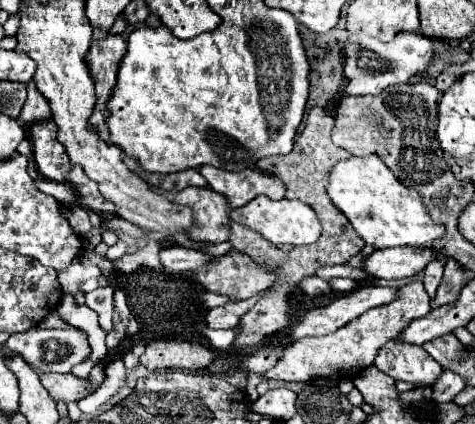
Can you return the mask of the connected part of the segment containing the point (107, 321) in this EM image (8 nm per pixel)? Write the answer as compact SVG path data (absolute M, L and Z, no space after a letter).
M109 284L85 294L85 304L98 314L100 327L108 334L112 329L114 314L113 305L114 286Z

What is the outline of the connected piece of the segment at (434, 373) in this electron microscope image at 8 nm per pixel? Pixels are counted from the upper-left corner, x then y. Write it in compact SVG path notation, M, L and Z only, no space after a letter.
M393 341L381 347L375 365L395 381L405 381L415 387L433 387L443 373L441 365L423 347Z

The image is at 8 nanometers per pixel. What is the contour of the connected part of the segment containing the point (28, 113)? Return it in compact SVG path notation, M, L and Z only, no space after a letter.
M31 81L27 85L27 101L23 105L23 111L19 115L19 121L25 125L25 127L31 127L33 123L37 121L45 121L45 119L51 119L51 109L49 109L49 103L45 101L45 97L37 91L35 83Z

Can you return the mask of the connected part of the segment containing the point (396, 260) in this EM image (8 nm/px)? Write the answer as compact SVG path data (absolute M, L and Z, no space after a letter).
M389 247L375 249L363 259L363 271L377 279L401 279L413 277L433 259L431 249L413 249L413 247Z

